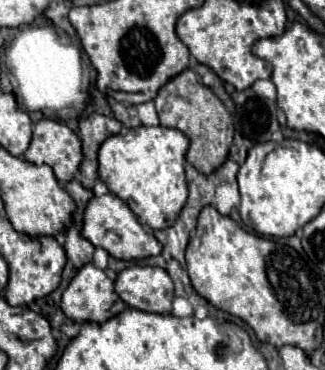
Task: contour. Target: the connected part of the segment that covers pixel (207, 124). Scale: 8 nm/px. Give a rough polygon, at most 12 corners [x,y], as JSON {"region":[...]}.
{"region":[[186,69],[158,91],[164,127],[190,139],[188,163],[210,175],[226,161],[232,113]]}

